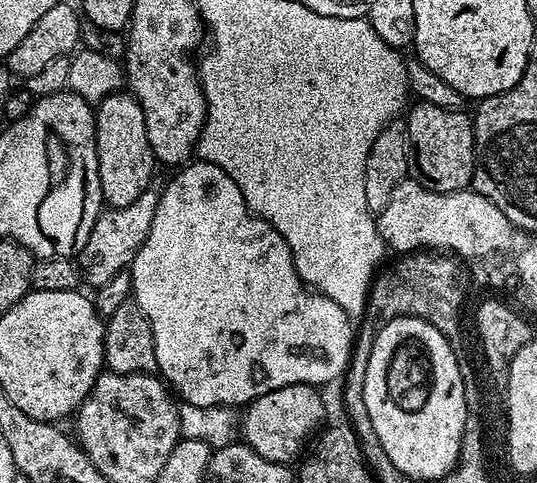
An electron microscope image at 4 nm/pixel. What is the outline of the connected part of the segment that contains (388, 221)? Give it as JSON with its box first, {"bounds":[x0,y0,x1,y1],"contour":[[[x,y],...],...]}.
{"bounds":[376,177,515,261],"contour":[[[413,177],[402,180],[391,193],[387,207],[379,212],[376,221],[381,240],[384,241],[386,248],[393,250],[394,247],[397,253],[414,253],[422,249],[432,249],[437,253],[452,253],[457,257],[466,255],[464,258],[469,261],[481,256],[492,256],[492,251],[507,250],[515,234],[513,224],[507,221],[507,217],[503,217],[503,209],[487,201],[487,197],[483,197],[478,191],[466,189],[444,195],[438,191],[432,191],[424,182]]]}

